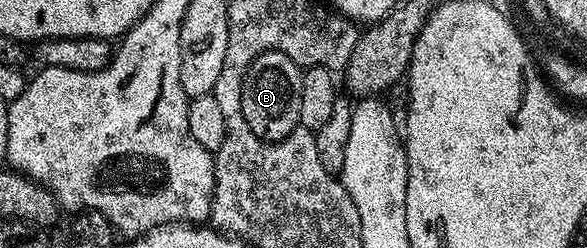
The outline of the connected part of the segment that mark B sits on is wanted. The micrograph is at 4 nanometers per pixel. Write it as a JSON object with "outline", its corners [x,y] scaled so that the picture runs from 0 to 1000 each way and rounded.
{"outline":[[[451,206],[441,230],[434,230],[424,258],[417,319],[411,335],[411,452],[434,552],[453,560],[458,577],[468,577],[491,560],[509,512],[509,359],[516,359],[514,274],[496,230],[489,230],[480,206]]]}

